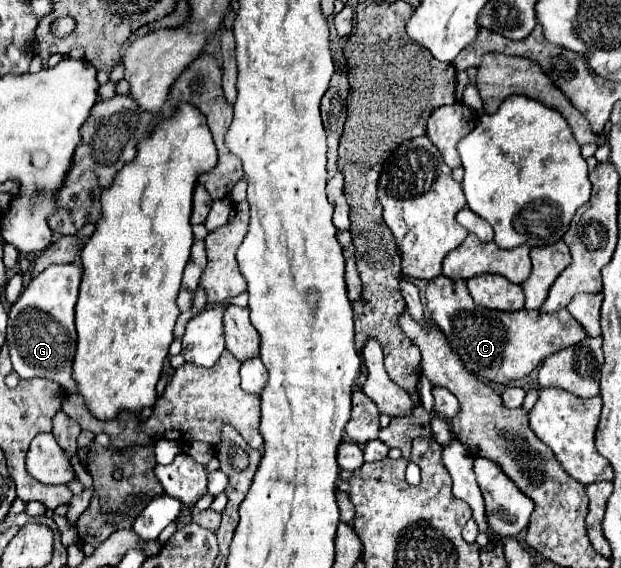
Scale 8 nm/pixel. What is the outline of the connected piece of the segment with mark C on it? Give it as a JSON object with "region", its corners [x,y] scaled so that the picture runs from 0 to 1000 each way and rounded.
{"region":[[[713,484],[688,498],[684,540],[691,562],[710,576],[710,583],[717,586],[726,611],[739,621],[749,646],[768,657],[771,664],[807,678],[842,667],[881,625],[919,611],[945,593],[939,576],[916,555],[913,544],[894,551],[878,551],[871,544],[839,544],[829,551],[787,548],[765,537],[746,491],[723,491]]]}

